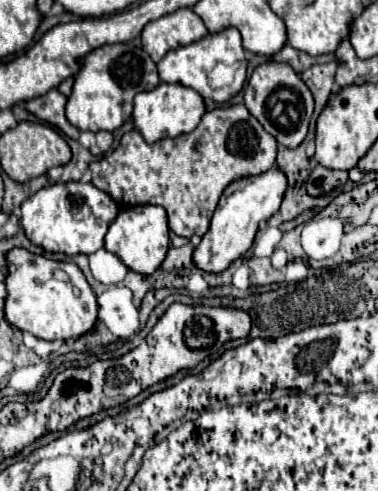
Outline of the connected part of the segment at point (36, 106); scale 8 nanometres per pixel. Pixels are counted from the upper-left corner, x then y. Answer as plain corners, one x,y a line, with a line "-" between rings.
50,89
48,93
34,97
30,101
26,101
26,109
30,113
34,113
38,119
48,121
50,125
58,127
60,131
64,131
68,137
78,139
78,129
74,125
68,123
68,119
64,117
64,101
68,101
58,89

